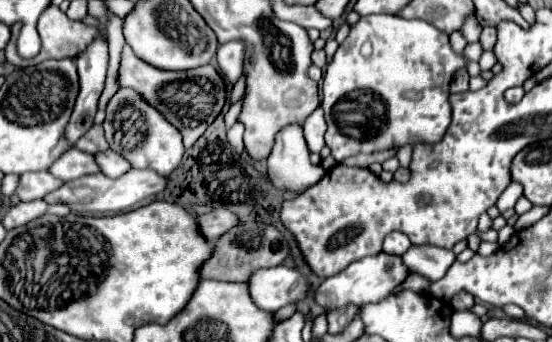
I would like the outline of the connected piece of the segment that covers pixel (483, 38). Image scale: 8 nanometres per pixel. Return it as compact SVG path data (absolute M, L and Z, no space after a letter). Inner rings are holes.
M483 27L479 42L484 50L493 49L497 40L497 31L495 27Z

